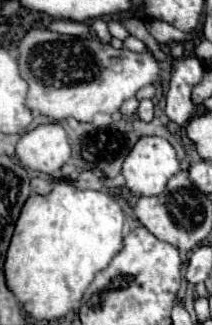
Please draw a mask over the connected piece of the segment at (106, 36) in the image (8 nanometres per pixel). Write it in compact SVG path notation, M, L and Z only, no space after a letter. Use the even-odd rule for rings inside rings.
M94 20L94 24L92 24L92 28L94 28L94 32L96 32L96 36L104 42L104 44L110 44L110 40L112 40L112 34L108 32L108 26L106 26L106 22L104 20Z

